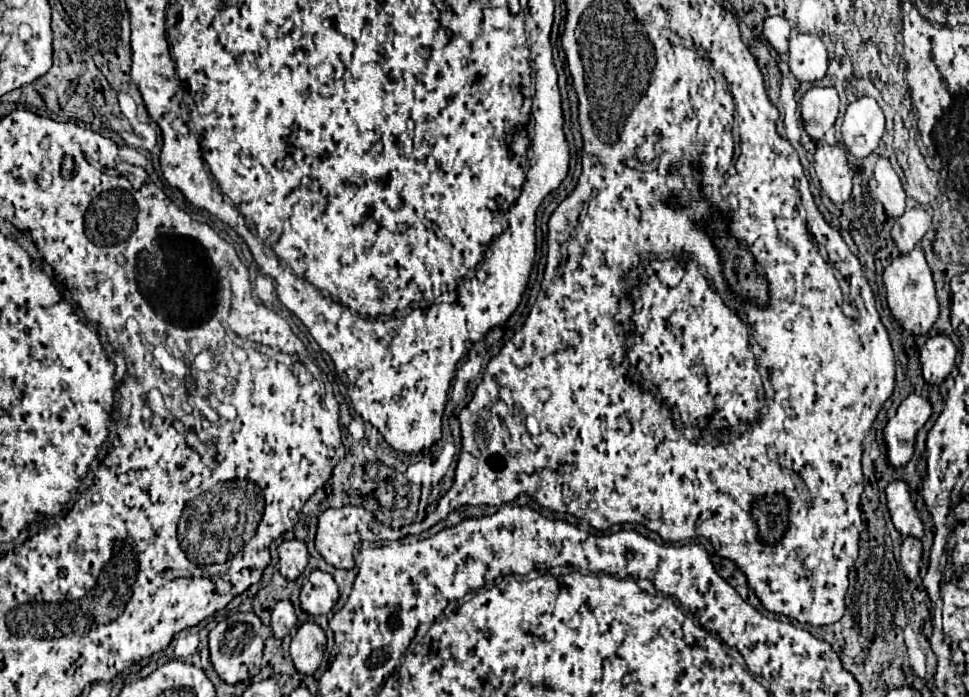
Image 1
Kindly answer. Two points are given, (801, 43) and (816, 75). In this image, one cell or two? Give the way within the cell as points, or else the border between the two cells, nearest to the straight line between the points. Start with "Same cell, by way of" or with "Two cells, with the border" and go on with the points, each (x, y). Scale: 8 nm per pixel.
Same cell, by way of (815, 59)

